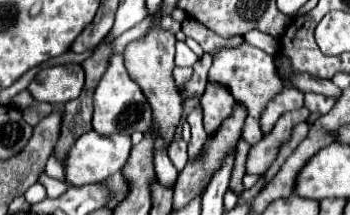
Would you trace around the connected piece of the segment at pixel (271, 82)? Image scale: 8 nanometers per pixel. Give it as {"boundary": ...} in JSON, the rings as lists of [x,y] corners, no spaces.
{"boundary":[[[241,43],[235,49],[223,49],[223,51],[213,55],[213,67],[209,71],[209,81],[225,85],[229,89],[229,93],[233,95],[235,103],[241,103],[245,107],[247,119],[243,123],[241,137],[249,145],[259,143],[263,139],[261,131],[259,131],[259,115],[265,109],[263,105],[269,99],[273,99],[277,95],[277,91],[281,91],[281,87],[283,87],[283,83],[281,83],[281,79],[279,79],[279,75],[275,71],[273,57],[267,55],[265,51],[249,45],[249,43]]]}

